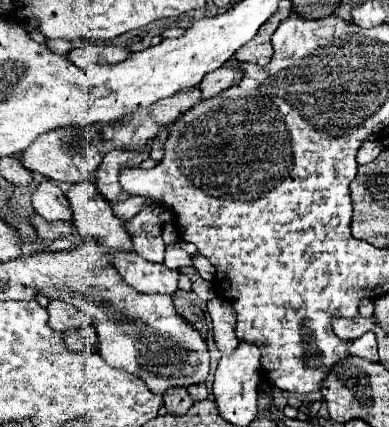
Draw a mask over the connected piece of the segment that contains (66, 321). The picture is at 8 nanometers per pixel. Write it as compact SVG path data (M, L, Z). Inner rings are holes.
M50 300L48 312L50 312L50 326L60 332L80 328L90 320L84 312L80 312L80 308L74 308L72 304L66 304L60 300Z

